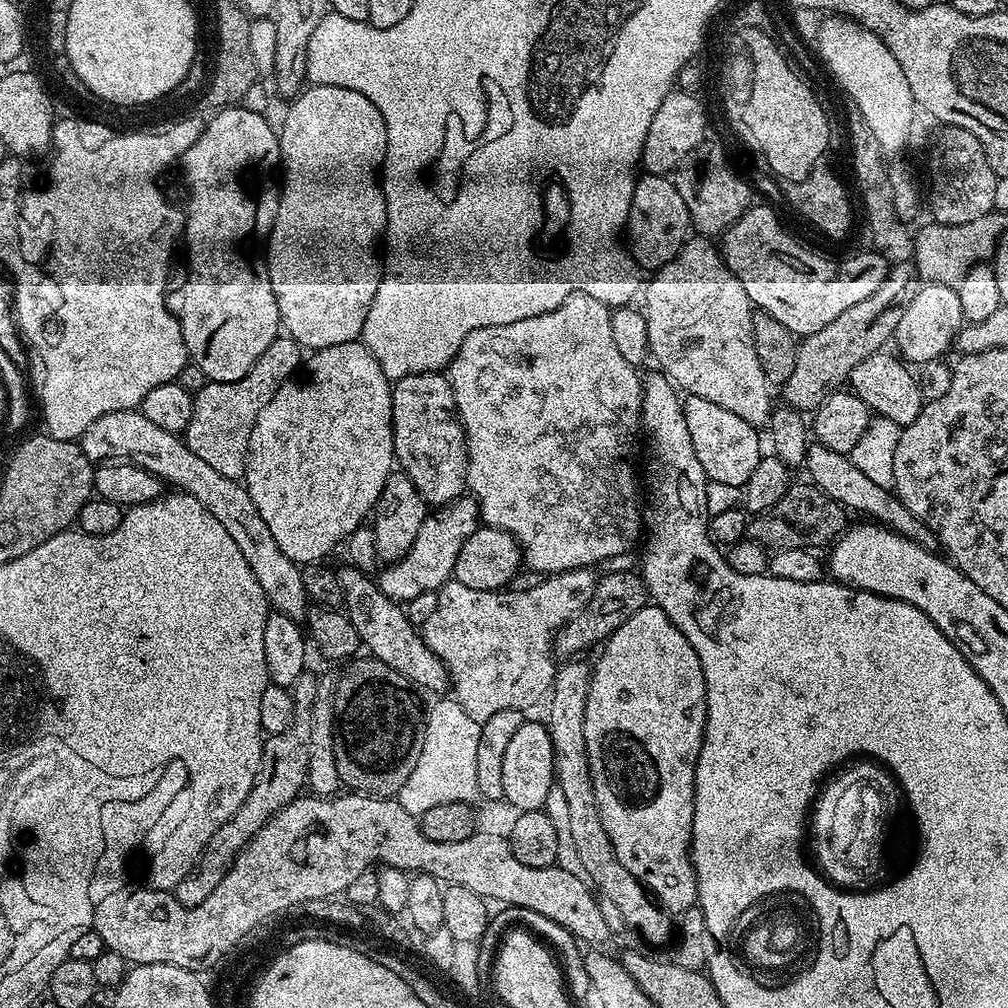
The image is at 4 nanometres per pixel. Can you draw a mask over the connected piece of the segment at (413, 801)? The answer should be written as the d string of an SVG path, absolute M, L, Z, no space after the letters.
M436 698L433 699L436 701L432 705L430 703L427 705L424 714L422 754L418 758L418 766L414 766L410 778L406 778L406 782L400 787L398 793L400 805L417 818L423 816L426 810L430 810L434 806L442 806L450 802L467 804L475 801L478 796L478 773L474 766L478 759L480 724L474 722L474 718L470 718L470 714L466 714L466 710L462 710L462 706L455 699L444 699L448 698Z

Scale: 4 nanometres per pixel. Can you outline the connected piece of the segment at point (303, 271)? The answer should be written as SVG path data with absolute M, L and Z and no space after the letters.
M313 84L305 87L288 104L288 113L284 124L279 125L280 138L280 162L279 167L284 170L284 182L278 188L276 209L272 217L271 232L266 241L266 259L268 262L268 277L272 292L276 295L278 310L280 311L280 323L287 335L294 337L301 349L315 350L326 346L338 346L342 342L350 342L357 339L366 322L366 314L370 310L370 302L374 302L374 294L378 294L378 286L382 275L382 264L372 251L376 248L376 239L385 235L388 227L388 215L386 214L386 198L382 187L382 165L386 154L386 122L382 122L382 114L358 90L350 90L342 86L330 86L329 84Z

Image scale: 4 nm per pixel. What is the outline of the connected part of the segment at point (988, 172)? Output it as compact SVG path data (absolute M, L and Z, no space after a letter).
M944 126L939 129L940 137L932 144L932 153L928 156L928 204L932 207L931 219L938 224L965 224L982 218L996 207L994 186L997 182L996 171L984 153L984 147L970 134L970 130Z

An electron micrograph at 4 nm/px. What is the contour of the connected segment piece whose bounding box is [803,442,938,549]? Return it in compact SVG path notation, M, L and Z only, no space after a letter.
M812 442L808 445L803 467L808 468L807 479L816 487L821 488L834 502L848 509L849 513L861 512L864 515L861 517L882 524L885 528L897 532L898 535L914 541L923 548L935 549L937 547L938 539L935 533L931 532L921 520L914 518L910 510L906 510L906 506L897 498L895 491L877 486L872 479L866 478L866 474L862 474L862 470L858 470L858 466L854 466L854 462L845 453L835 452L826 446Z

